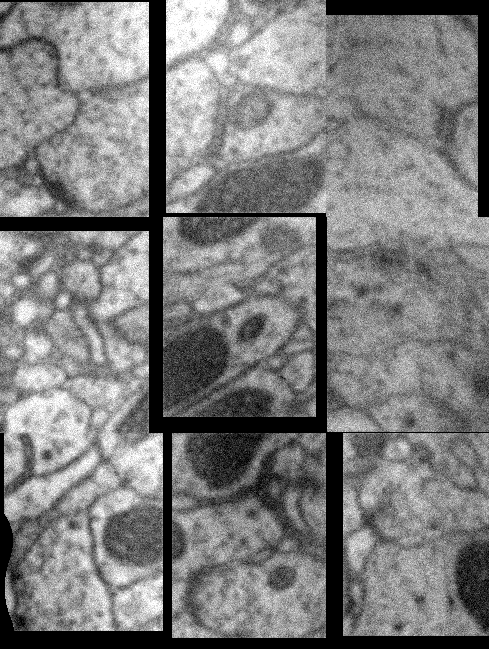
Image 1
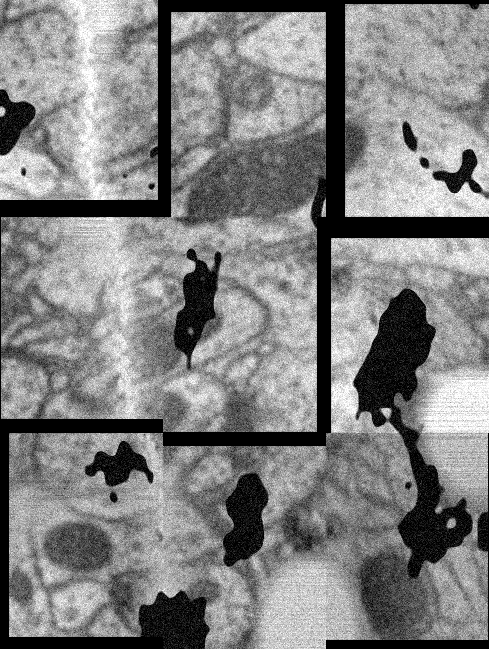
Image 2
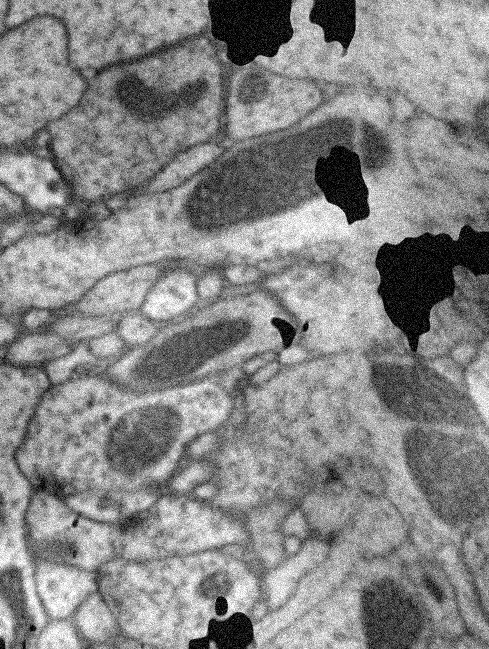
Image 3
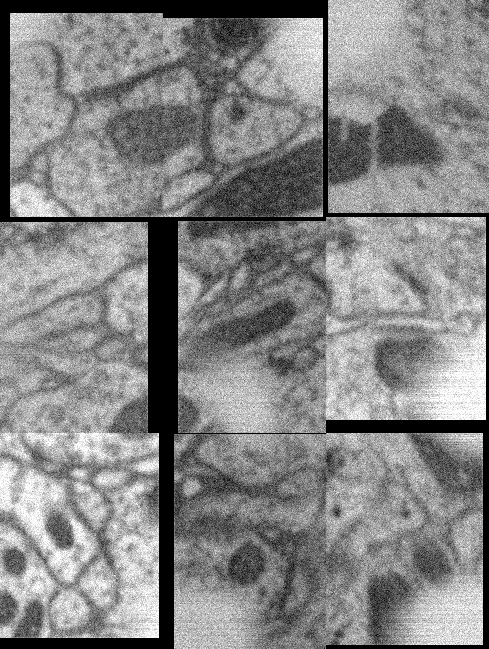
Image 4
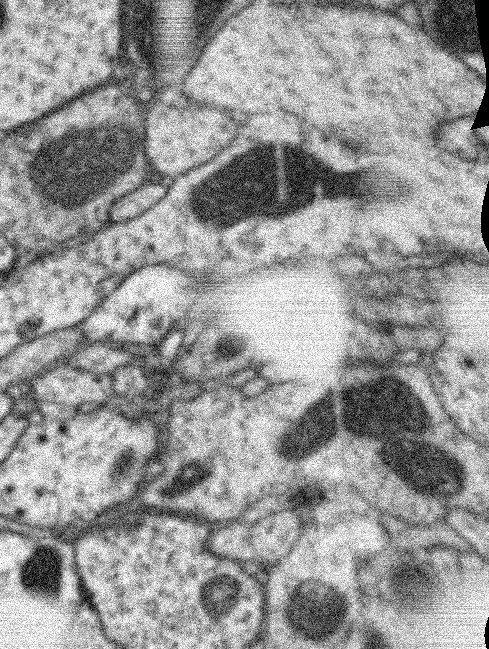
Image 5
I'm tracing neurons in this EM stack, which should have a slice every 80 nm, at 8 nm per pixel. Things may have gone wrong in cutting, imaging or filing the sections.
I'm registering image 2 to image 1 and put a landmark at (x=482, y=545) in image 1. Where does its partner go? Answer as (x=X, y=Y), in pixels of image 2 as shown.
(x=393, y=550)

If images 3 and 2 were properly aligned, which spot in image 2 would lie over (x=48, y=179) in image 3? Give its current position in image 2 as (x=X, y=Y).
(x=46, y=174)

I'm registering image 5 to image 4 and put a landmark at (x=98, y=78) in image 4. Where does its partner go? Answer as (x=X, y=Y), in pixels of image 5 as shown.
(x=21, y=110)

